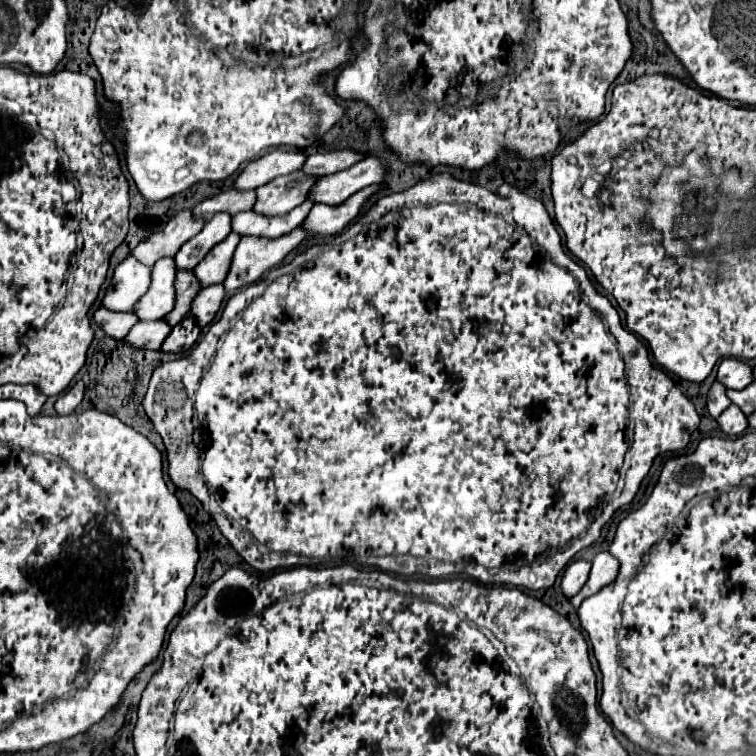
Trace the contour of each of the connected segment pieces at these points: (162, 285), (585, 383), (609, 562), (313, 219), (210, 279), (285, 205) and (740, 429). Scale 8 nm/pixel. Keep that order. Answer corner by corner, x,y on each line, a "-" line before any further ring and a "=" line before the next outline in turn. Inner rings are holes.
161,258
151,270
151,286
133,306
133,314
141,320
159,320
173,308
173,280
175,280
173,258
=
439,174
439,176
433,176
433,178
425,180
425,182
417,182
415,186
411,186
411,188
407,188
403,192
395,192
395,194
379,198
363,216
359,216
359,220
355,224
351,224
345,232
337,234
331,242
319,244
319,246
311,246
311,248
307,248
296,256
290,264
273,268
265,277
270,280
275,279
273,282
260,280
259,283
241,289
239,294
231,296
227,300
227,306
225,306
221,318
215,324
211,324
209,332
193,348
193,352
189,356
173,360
173,362
165,362
165,364
161,364
153,372
153,378
149,382
149,390
147,390
145,400
143,400
143,408
145,408
147,416
151,418
155,430
161,434
163,444
167,448
169,478
171,478
171,482
175,486
183,488
183,490
189,490
203,504
203,508
217,522
219,530
231,542
231,546
237,550
237,554
249,566
253,566
255,570
271,572
275,568
299,566
299,556
301,556
301,564
305,564
305,566
309,566
311,560
325,560
325,558
337,558
337,556
343,558
343,560
345,558
353,558
353,556
385,556
371,559
372,563
376,566
378,565
378,568
385,572
393,572
393,574
399,574
399,576
404,578
425,574
432,579
446,579
456,574
467,574
469,578
473,578
473,580
477,580
481,584
509,584
509,586
517,586
517,588
525,588
525,590
549,588
549,586
553,586
557,574
569,564
569,560
579,550
591,546
599,539
603,524
613,516
613,512
633,500
637,488
640,487
641,480
645,478
653,464
653,458
663,454
663,452
681,450
681,448
685,448
689,444
691,432
699,426
699,414
695,412
694,404
691,404
691,400
687,400
675,388
675,382
661,368
655,368
651,364
647,348
629,330
625,330
621,326
617,310
611,306
611,302
603,294
599,294
595,290
595,286
587,278
585,268
579,266
573,258
569,258
565,254
563,244
561,244
561,236
559,236
557,228
553,226
553,220
547,214
543,202
537,200
537,198
531,198
531,196
527,196
523,192
519,192
517,188
513,188
509,184
503,184
499,188
499,194
503,194
503,196
497,196
497,194
489,192
487,188
481,188
481,186
475,186
475,184
469,184
469,182
455,180
451,174
-
629,416
635,416
635,418
631,418
633,420
633,444
631,446
627,444
-
627,448
629,448
631,465
629,470
625,472
625,476
623,476
623,488
617,492
617,496
613,496
615,490
617,490
619,468
623,466
623,456
625,456
-
397,554
411,554
415,558
428,558
426,559
427,568
425,568
425,572
421,570
421,560
405,560
405,556
397,556
=
599,552
593,558
593,566
589,572
589,580
585,582
585,586
581,588
579,594
575,594
569,602
573,604
573,608
579,608
579,604
597,594
605,584
613,582
613,576
617,576
617,560
613,560
613,556
609,556
609,552
=
367,186
365,190
349,196
343,204
337,206
327,206
327,204
315,204
309,212
309,216
301,222
299,228
303,228
307,232
307,236
333,236
337,232
341,232
361,210
363,202
375,192
379,190
377,186
=
233,232
217,246
211,248
211,252
205,256
205,260
201,260
195,268
193,274
199,280
201,288
213,286
213,284
221,284
221,280
225,280
225,272
229,270
229,260
233,256
233,248
239,244
241,238
237,238
=
297,170
255,188
257,200
253,204
253,212
267,218
291,212
295,206
303,204
305,192
309,192
309,188
313,186
313,180
317,178
=
729,406
719,418
717,418
717,424
721,428
723,434
727,436
739,436
747,430
747,416
739,412
737,406

